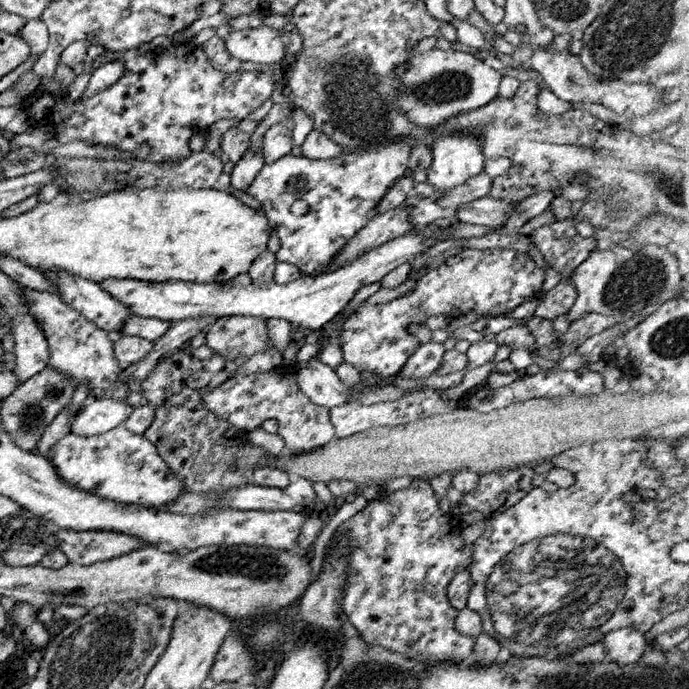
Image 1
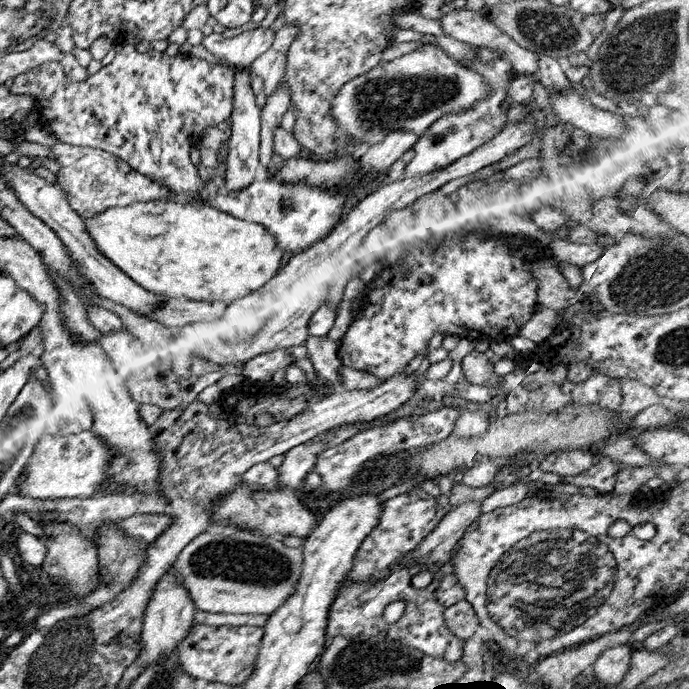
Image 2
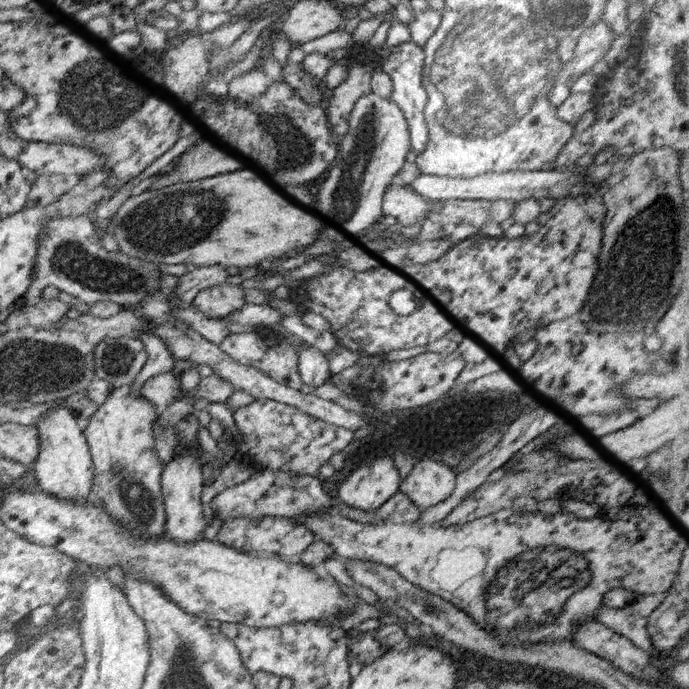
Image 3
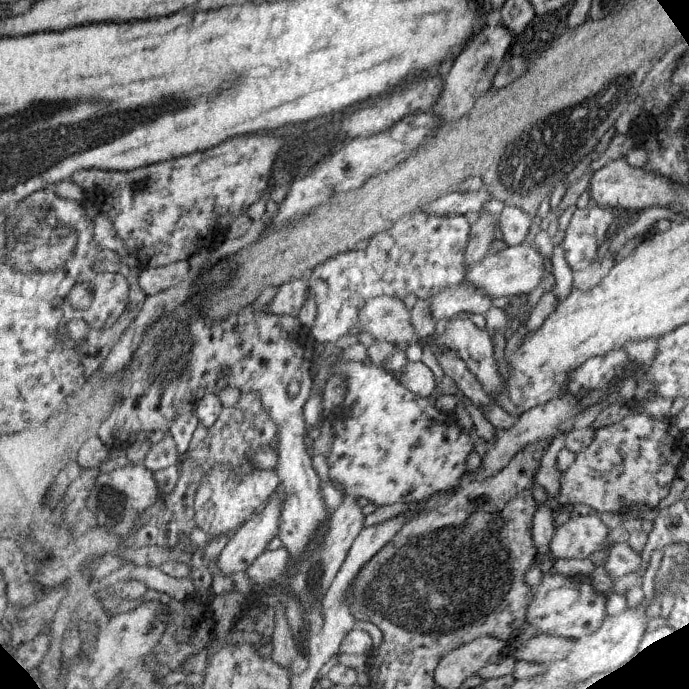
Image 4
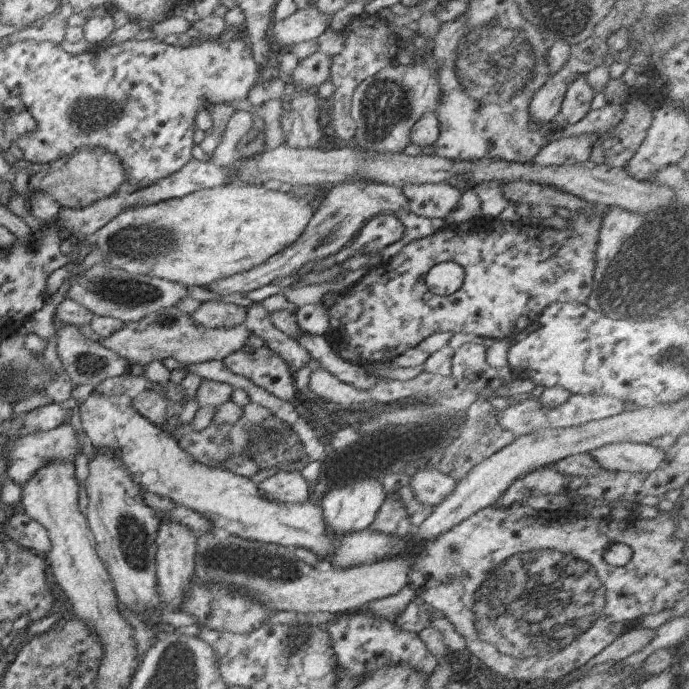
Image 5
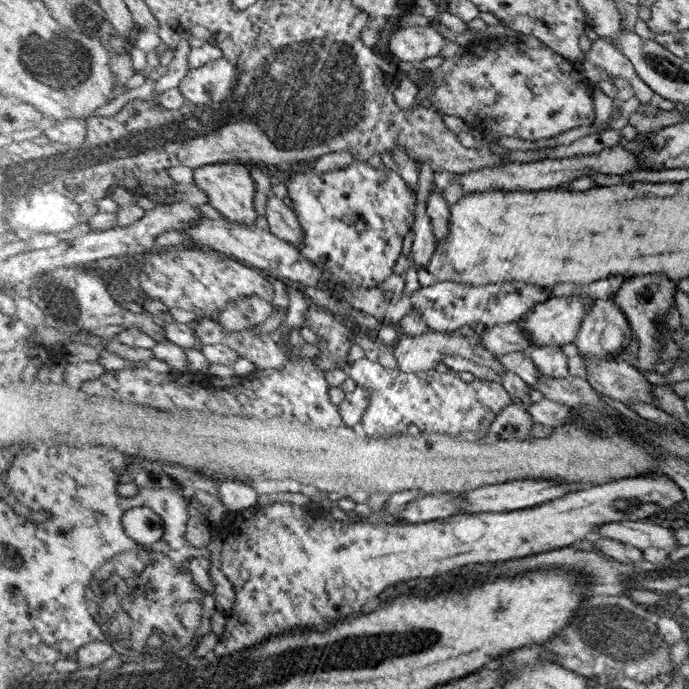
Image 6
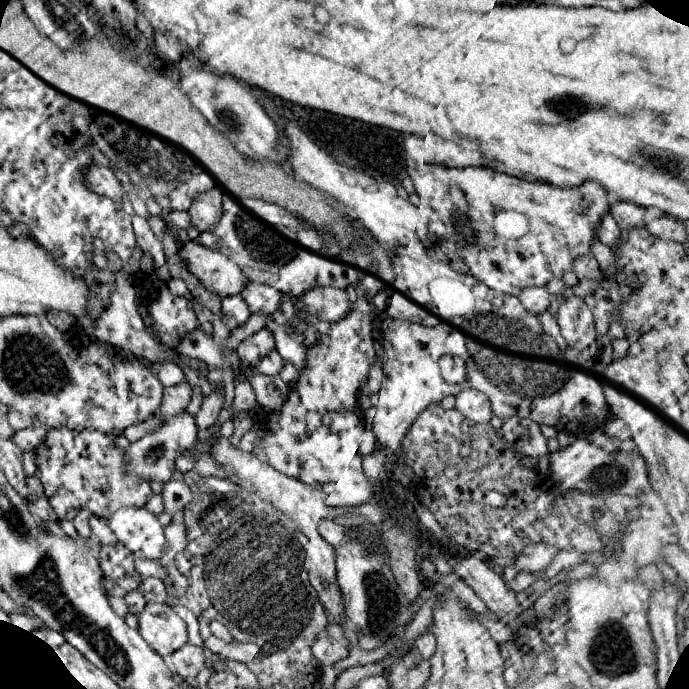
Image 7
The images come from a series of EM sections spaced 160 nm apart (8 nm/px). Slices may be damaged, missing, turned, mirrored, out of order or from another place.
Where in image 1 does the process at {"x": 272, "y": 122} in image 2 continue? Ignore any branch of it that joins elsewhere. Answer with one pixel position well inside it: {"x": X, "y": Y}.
{"x": 276, "y": 142}

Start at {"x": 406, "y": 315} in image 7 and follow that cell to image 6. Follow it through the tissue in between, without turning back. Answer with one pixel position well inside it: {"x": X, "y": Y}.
{"x": 354, "y": 406}

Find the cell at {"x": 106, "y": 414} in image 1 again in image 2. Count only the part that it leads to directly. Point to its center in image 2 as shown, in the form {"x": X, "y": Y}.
{"x": 76, "y": 418}

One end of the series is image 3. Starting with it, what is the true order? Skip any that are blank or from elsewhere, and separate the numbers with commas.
3, 5, 2, 1, 6, 4, 7

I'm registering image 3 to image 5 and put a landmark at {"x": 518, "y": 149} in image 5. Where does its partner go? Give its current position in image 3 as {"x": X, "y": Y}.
{"x": 512, "y": 162}

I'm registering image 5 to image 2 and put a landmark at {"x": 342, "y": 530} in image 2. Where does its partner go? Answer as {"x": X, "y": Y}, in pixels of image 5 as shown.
{"x": 336, "y": 529}

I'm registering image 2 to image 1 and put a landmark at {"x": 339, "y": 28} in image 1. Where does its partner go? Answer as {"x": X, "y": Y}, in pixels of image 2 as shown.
{"x": 326, "y": 31}

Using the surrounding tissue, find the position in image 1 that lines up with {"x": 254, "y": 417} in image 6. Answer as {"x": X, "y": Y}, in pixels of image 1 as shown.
{"x": 455, "y": 412}

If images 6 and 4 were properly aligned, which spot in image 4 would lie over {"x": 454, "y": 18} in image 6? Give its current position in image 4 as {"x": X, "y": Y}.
{"x": 625, "y": 546}

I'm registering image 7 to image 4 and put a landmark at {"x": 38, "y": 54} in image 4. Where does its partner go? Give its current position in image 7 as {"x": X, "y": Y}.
{"x": 617, "y": 38}

